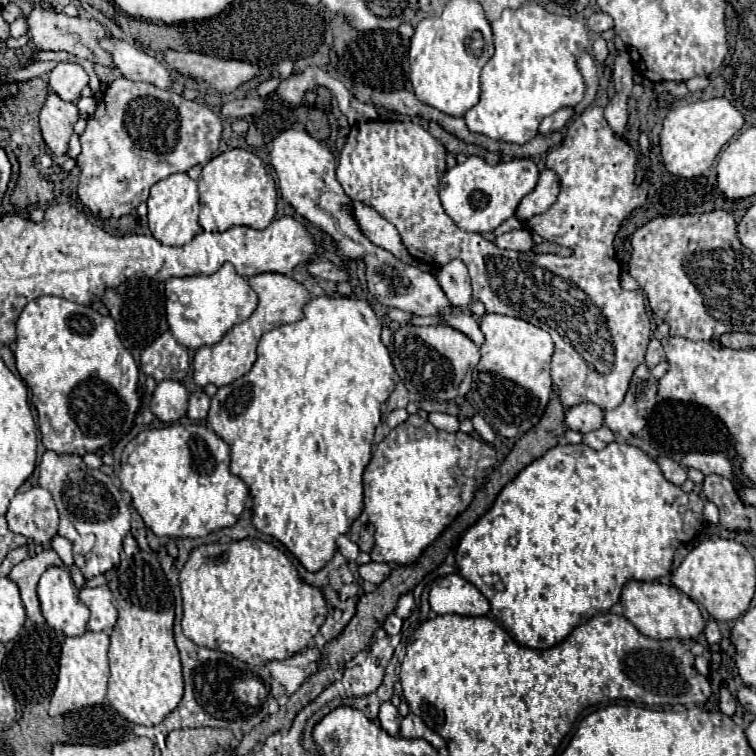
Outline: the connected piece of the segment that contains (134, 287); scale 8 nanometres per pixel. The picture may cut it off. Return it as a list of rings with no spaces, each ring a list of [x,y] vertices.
[[[125,279],[119,287],[111,287],[103,295],[103,303],[109,309],[113,321],[117,323],[117,333],[121,337],[121,343],[129,353],[133,353],[135,359],[139,359],[141,351],[151,345],[159,335],[163,335],[167,327],[165,319],[165,283],[153,281],[153,279]]]

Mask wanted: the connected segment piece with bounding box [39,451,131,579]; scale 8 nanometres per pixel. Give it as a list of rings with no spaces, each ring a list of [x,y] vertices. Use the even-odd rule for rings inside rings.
[[[45,451],[39,463],[39,485],[49,489],[57,503],[57,511],[61,517],[59,535],[73,543],[75,565],[81,569],[85,579],[103,575],[111,567],[115,567],[123,551],[121,543],[129,533],[131,511],[113,479],[99,469],[87,469],[79,455],[59,455],[55,451]],[[87,535],[93,535],[95,541],[89,551],[83,551],[83,539]]]

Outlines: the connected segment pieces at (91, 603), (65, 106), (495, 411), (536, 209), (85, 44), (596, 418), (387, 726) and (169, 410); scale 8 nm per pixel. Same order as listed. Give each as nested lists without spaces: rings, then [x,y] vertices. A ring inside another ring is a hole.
[[[83,587],[79,593],[79,599],[83,605],[89,607],[89,629],[91,631],[107,631],[117,621],[117,609],[111,603],[111,591],[107,587]]]
[[[53,91],[49,93],[41,109],[41,133],[53,155],[61,157],[69,149],[69,137],[73,125],[79,119],[79,109],[73,103],[65,103]]]
[[[487,313],[481,317],[481,331],[485,333],[485,343],[481,345],[481,361],[473,371],[473,401],[477,403],[477,411],[489,425],[503,437],[511,439],[515,435],[527,433],[531,427],[539,423],[539,419],[545,413],[545,407],[551,399],[551,375],[549,375],[549,363],[553,355],[553,339],[547,331],[517,319],[517,317],[507,317],[507,315],[497,315],[497,313]]]
[[[543,169],[541,175],[539,175],[539,183],[535,187],[533,193],[529,193],[519,209],[517,209],[517,217],[521,219],[531,219],[533,215],[539,215],[539,213],[545,213],[557,199],[561,191],[561,183],[559,183],[559,177],[551,171],[551,169]]]
[[[33,9],[25,17],[25,21],[27,21],[31,41],[33,41],[37,51],[67,51],[67,53],[77,55],[81,59],[89,59],[93,63],[113,67],[109,53],[105,53],[99,45],[99,39],[109,35],[109,31],[99,21],[85,19],[85,17],[69,17],[69,15],[63,15],[63,13],[49,13],[49,11],[43,11],[43,9]]]
[[[579,403],[565,413],[565,425],[567,429],[589,433],[597,431],[603,425],[603,409],[593,403]]]
[[[385,701],[379,709],[379,723],[383,727],[383,731],[387,731],[391,737],[399,735],[399,725],[401,725],[401,715],[399,711],[393,707],[391,701]]]
[[[165,379],[155,387],[155,393],[151,399],[151,411],[163,423],[175,423],[185,415],[187,401],[189,401],[187,389],[179,381]]]

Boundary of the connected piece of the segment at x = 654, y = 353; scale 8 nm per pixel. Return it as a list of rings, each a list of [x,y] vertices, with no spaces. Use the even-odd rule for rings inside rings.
[[[653,337],[651,339],[651,345],[647,347],[647,357],[645,357],[645,363],[649,369],[653,369],[657,363],[660,363],[665,359],[665,351],[663,351],[663,345]]]

